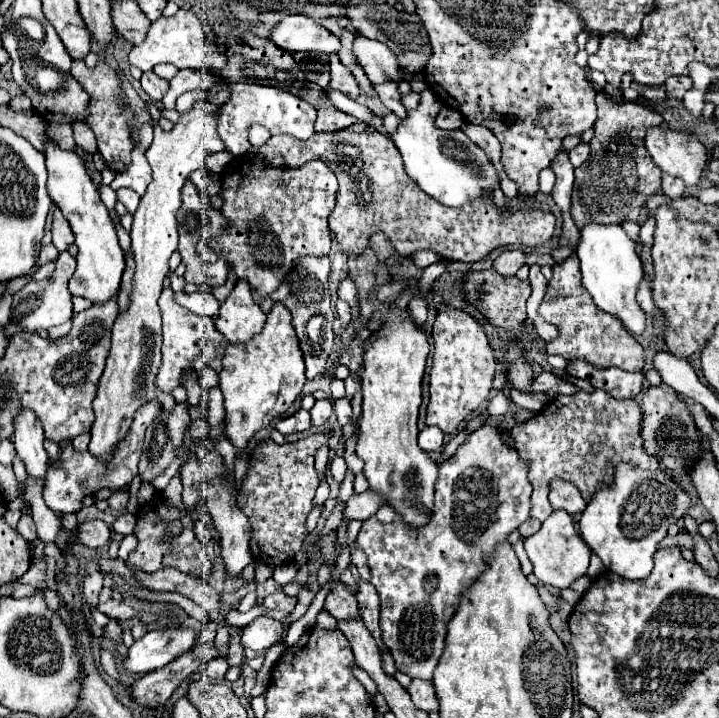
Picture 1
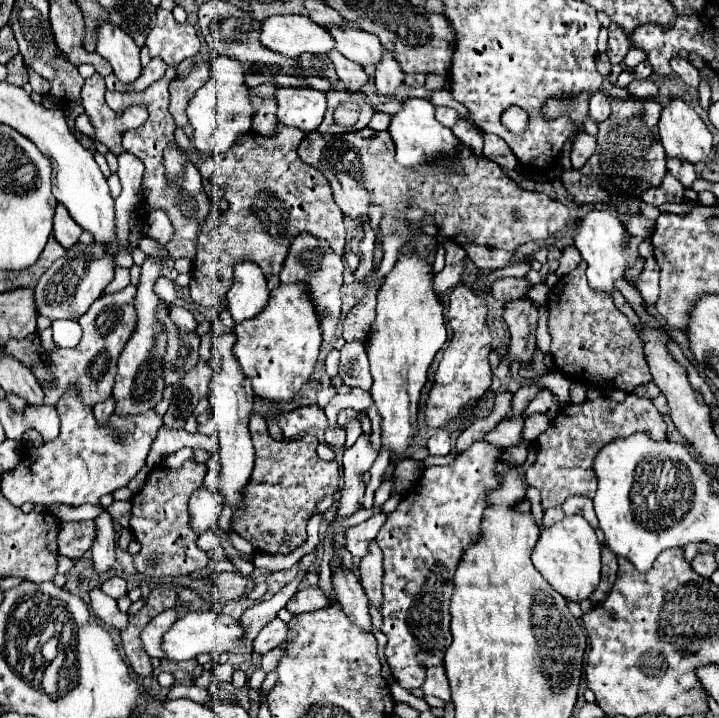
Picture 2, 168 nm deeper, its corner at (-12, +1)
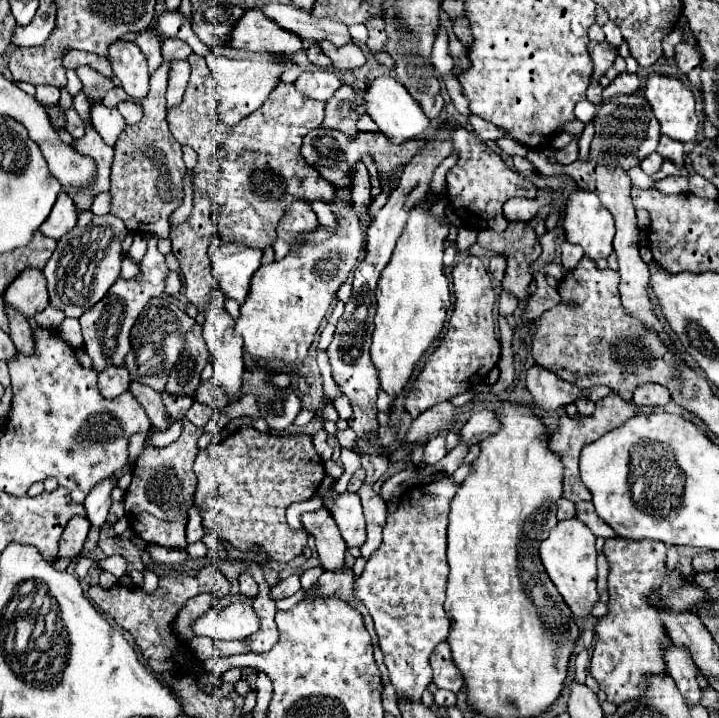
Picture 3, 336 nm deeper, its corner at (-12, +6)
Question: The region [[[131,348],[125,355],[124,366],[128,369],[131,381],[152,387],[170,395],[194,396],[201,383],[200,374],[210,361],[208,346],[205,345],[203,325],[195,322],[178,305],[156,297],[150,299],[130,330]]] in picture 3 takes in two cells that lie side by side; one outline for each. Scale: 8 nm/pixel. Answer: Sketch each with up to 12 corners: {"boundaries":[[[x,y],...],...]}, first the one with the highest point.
{"boundaries":[[[150,299],[130,330],[131,381],[164,392],[194,318]],[[194,322],[168,376],[170,395],[194,396],[210,361],[203,325]]]}

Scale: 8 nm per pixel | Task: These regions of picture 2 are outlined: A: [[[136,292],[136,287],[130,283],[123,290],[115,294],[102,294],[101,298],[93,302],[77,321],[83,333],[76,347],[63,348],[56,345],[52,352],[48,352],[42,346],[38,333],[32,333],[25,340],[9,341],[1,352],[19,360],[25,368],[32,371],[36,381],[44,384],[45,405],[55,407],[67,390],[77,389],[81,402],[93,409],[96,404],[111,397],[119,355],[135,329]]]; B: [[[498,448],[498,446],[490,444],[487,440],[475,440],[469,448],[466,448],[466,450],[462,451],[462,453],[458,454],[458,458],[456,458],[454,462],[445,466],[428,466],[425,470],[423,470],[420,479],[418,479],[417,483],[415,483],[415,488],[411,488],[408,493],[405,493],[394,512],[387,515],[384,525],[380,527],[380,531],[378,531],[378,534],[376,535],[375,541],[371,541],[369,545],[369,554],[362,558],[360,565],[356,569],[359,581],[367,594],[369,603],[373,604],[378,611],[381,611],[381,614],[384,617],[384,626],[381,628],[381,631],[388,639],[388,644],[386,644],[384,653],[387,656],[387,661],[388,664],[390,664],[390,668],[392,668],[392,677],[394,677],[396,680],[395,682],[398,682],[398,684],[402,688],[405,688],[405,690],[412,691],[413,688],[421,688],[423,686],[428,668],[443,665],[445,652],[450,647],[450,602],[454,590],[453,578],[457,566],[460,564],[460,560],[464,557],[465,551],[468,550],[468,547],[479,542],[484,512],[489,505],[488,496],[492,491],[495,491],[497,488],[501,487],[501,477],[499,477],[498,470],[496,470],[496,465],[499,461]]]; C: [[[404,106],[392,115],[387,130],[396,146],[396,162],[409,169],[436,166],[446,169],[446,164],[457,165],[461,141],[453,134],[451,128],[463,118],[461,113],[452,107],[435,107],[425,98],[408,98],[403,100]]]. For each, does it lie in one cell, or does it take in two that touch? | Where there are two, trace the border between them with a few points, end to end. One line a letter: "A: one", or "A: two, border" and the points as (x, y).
A: one
B: two, border (375, 540), (382, 554), (381, 610)
C: two, border (435, 107), (435, 117), (443, 125), (450, 128)

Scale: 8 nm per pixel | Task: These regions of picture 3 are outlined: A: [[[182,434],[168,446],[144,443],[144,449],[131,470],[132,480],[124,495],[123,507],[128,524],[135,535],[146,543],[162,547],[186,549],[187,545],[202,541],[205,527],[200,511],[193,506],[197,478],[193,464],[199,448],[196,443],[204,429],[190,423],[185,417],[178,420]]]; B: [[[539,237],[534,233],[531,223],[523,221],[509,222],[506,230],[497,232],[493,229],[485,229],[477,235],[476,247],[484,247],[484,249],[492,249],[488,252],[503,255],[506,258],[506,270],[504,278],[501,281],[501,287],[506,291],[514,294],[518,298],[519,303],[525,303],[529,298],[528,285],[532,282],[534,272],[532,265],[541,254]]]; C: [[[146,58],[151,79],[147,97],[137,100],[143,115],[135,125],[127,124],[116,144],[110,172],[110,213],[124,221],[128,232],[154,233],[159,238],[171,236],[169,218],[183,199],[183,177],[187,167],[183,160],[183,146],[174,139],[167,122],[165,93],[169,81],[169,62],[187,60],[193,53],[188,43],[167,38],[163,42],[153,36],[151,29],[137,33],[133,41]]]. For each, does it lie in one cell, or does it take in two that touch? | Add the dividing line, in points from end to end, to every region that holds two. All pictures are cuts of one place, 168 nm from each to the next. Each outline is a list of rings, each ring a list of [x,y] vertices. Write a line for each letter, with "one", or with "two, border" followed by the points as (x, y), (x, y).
A: two, border (192, 505), (187, 510), (185, 524), (185, 541), (187, 544)
B: one
C: two, border (162, 42), (160, 47), (162, 61), (153, 71), (153, 74)

